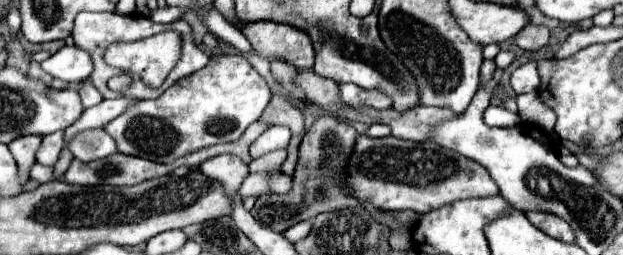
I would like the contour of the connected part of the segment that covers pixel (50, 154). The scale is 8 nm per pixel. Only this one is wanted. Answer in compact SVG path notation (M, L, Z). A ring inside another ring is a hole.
M64 132L48 134L48 136L44 136L44 142L36 154L36 160L44 166L54 166L62 148L64 148Z

